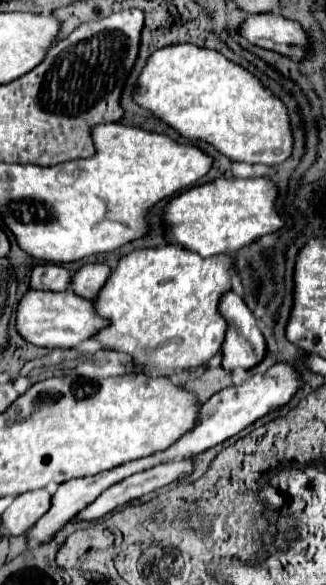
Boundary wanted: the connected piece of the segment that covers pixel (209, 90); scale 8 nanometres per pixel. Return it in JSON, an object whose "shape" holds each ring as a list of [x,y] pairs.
{"shape":[[[172,44],[156,50],[138,76],[134,102],[182,138],[206,142],[234,162],[272,166],[284,162],[292,152],[284,104],[250,72],[214,50],[194,44]]]}

